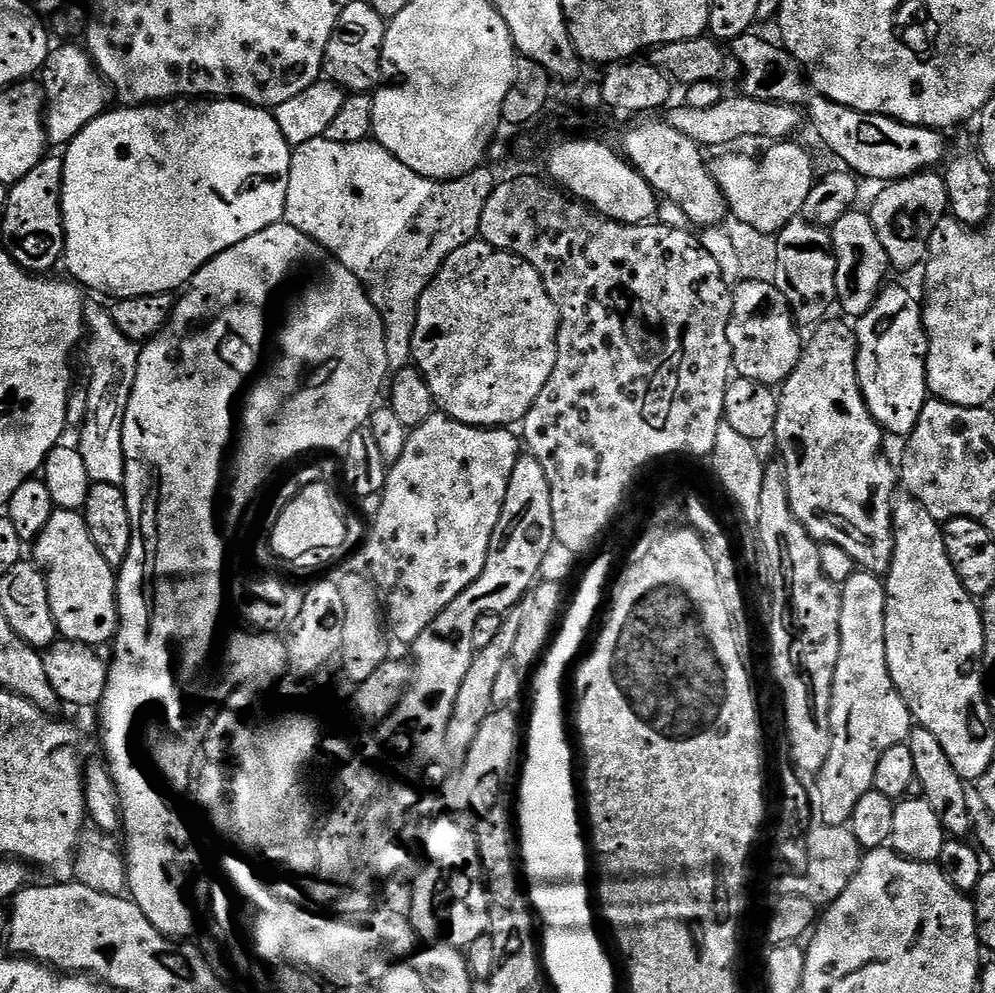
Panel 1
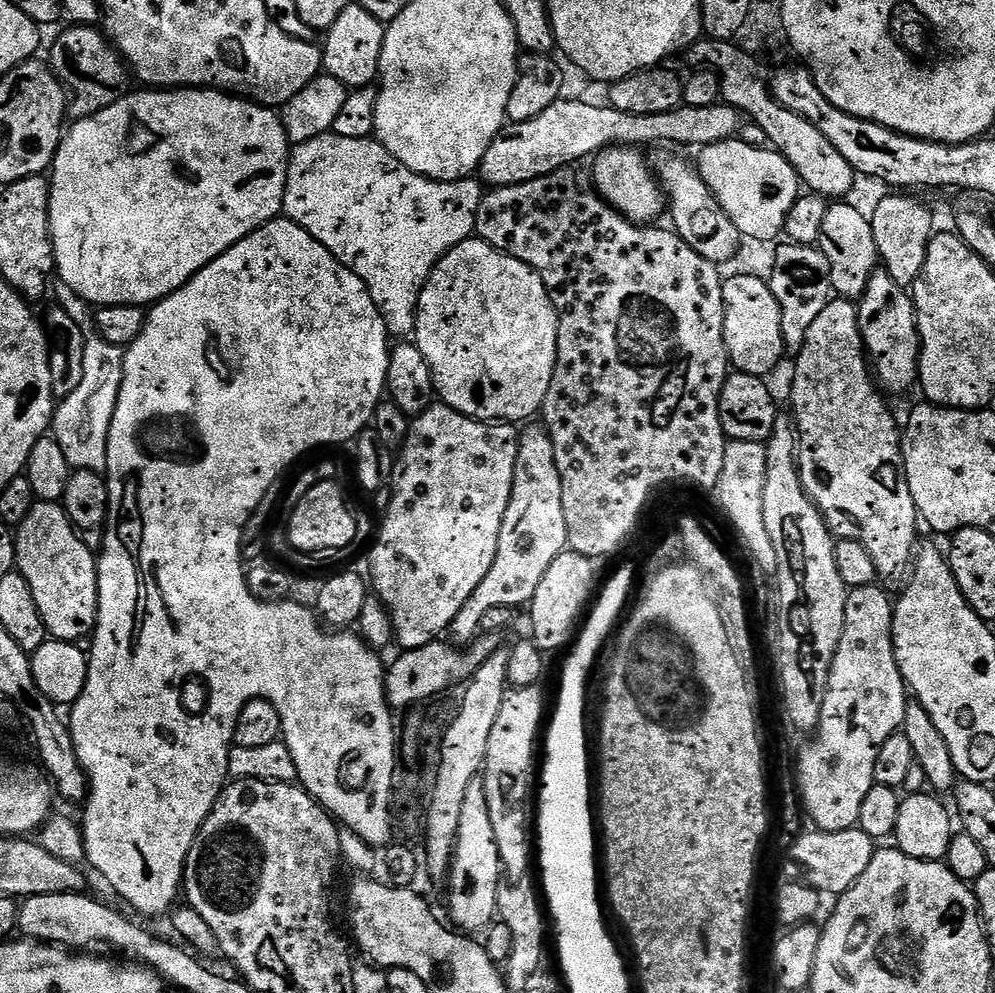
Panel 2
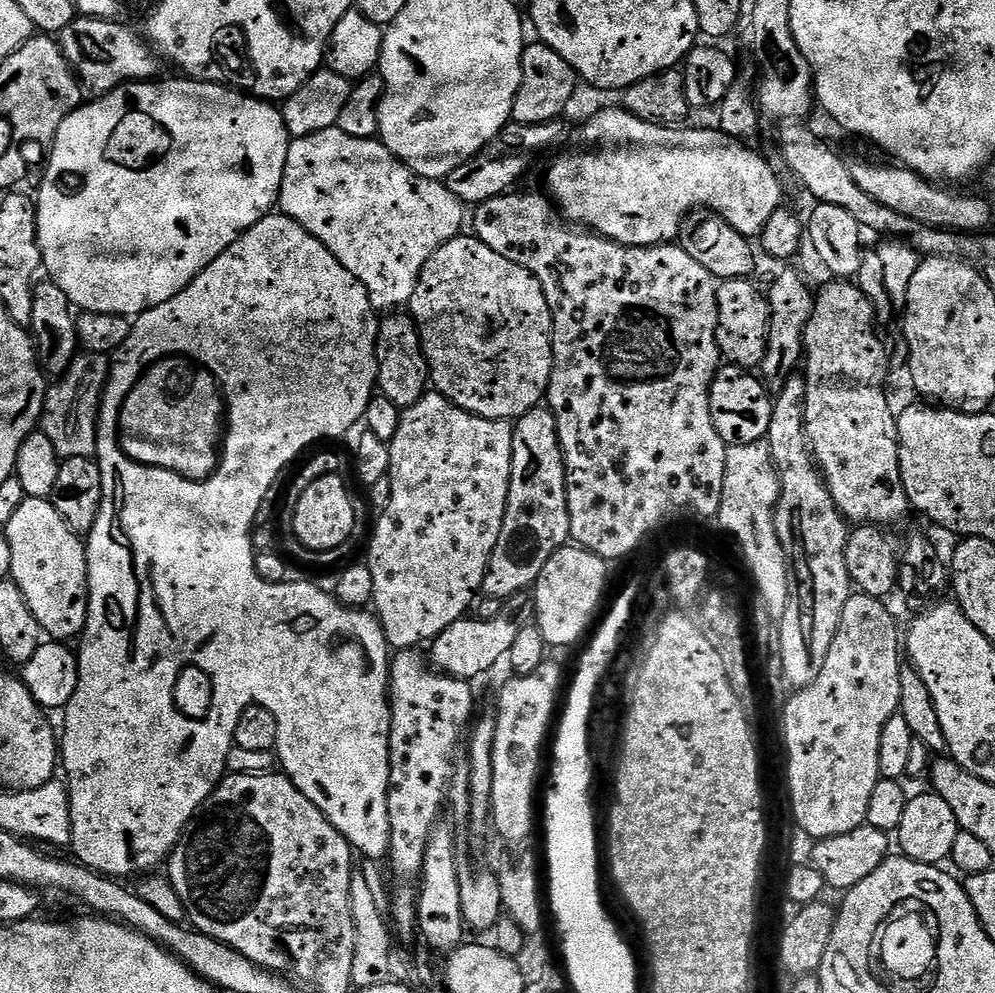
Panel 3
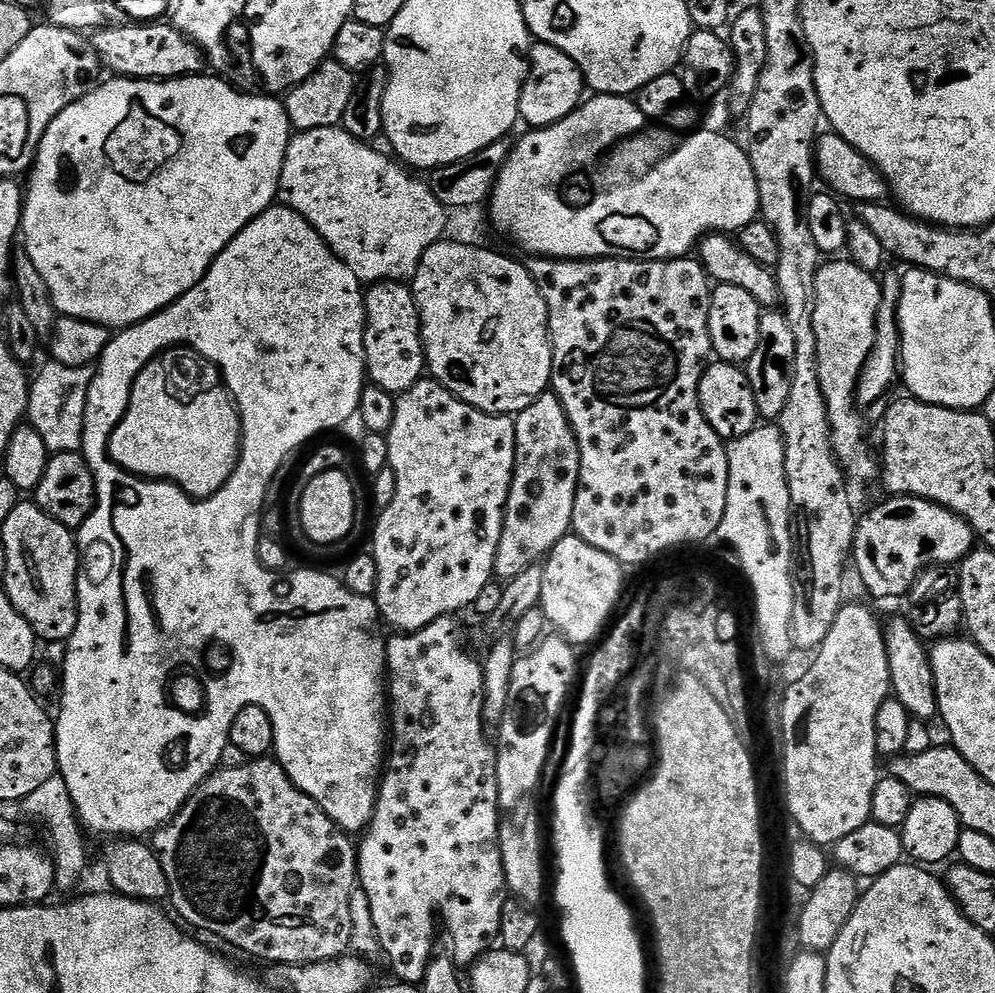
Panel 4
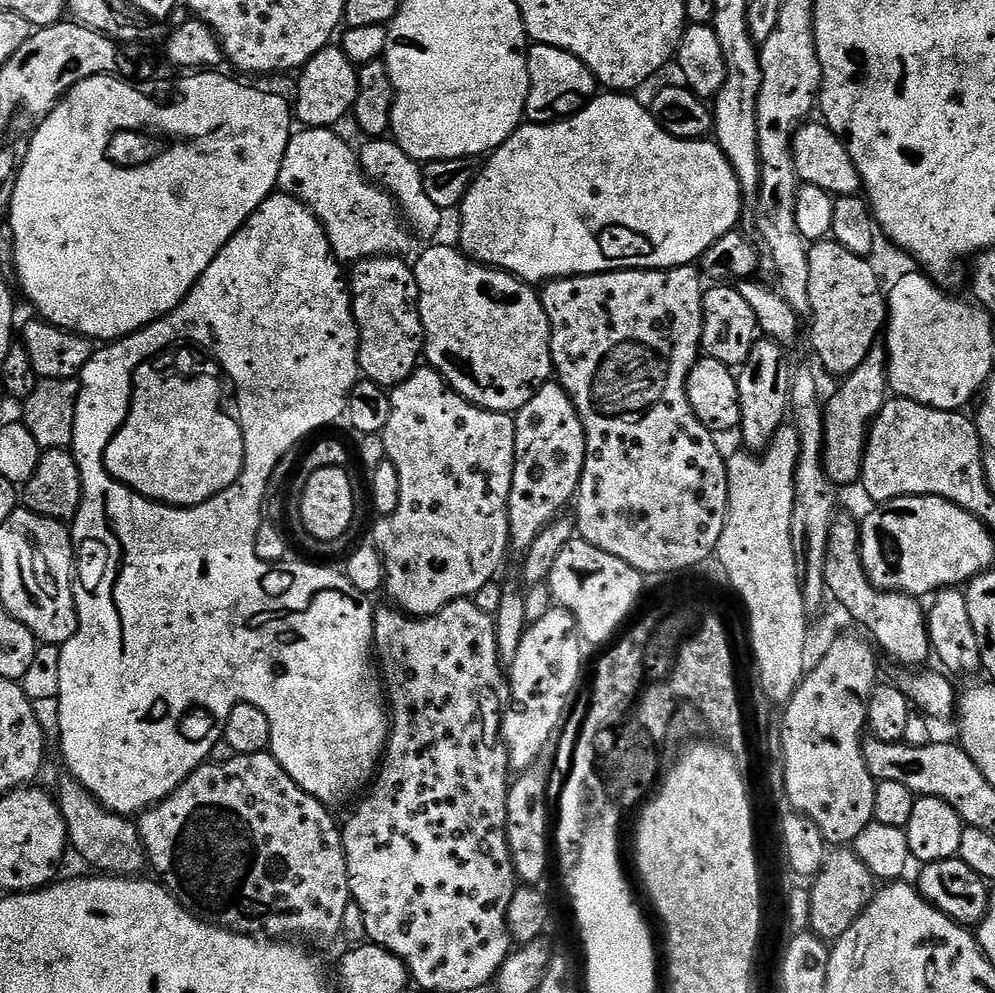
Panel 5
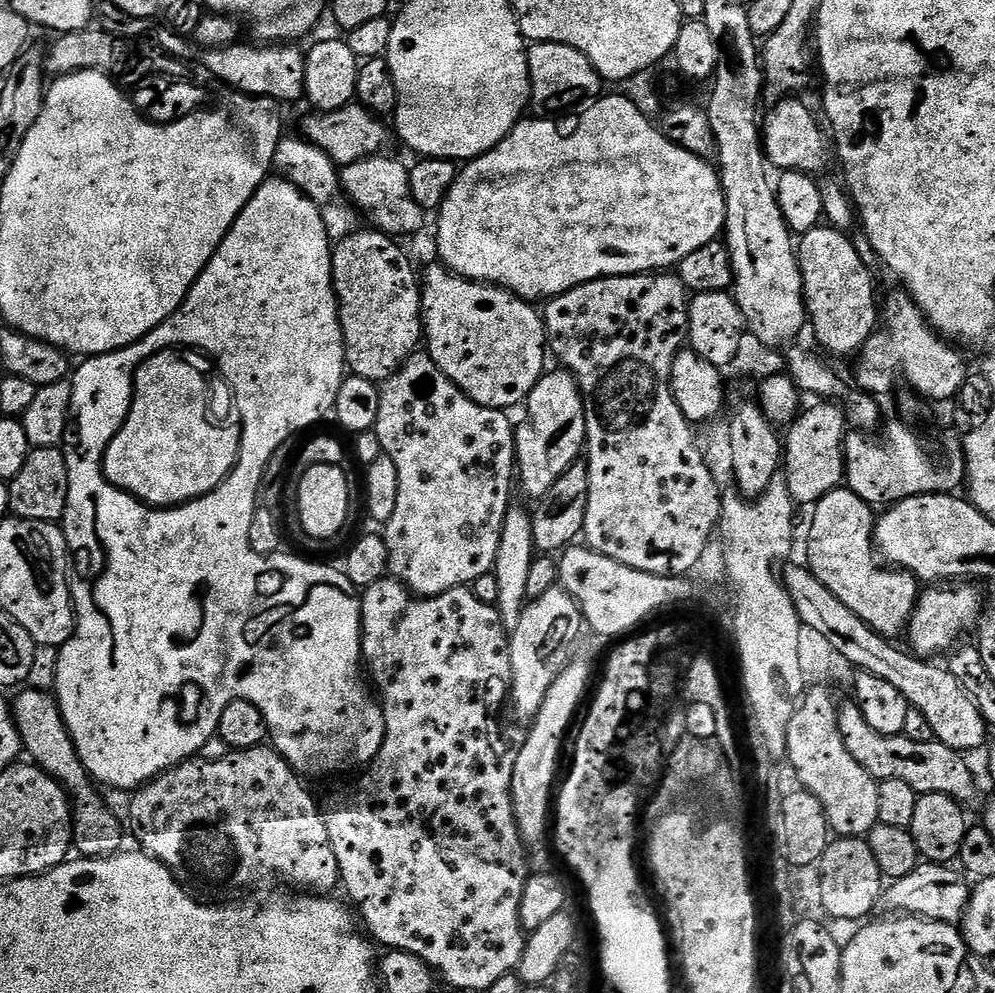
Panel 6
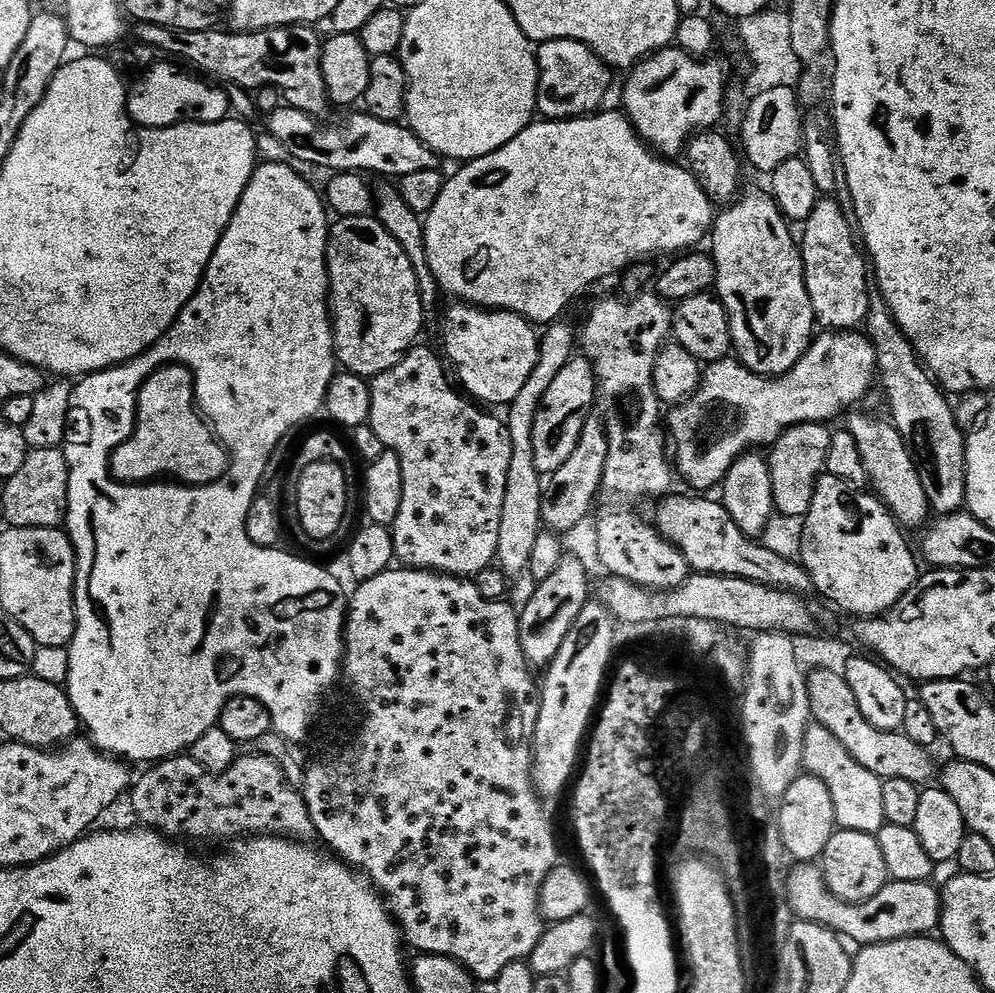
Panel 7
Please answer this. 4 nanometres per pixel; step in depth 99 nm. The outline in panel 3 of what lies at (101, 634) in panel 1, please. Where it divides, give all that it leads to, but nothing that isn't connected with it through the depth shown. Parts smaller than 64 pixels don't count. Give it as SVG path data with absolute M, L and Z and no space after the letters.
M25 496L14 518L10 518L10 522L3 527L6 538L10 538L10 578L18 590L22 590L22 598L26 598L30 614L38 618L41 633L47 634L53 641L75 641L83 633L88 617L88 549L85 541L76 536L66 522L62 522L62 514L54 510L51 499Z

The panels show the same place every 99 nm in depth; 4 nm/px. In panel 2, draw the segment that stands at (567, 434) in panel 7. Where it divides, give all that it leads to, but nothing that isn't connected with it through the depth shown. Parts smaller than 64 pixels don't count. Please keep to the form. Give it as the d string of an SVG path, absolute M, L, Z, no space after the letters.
M536 426L521 431L518 439L516 477L510 506L506 506L506 518L502 518L502 530L498 534L494 566L490 566L490 574L478 582L478 590L466 598L466 606L458 610L458 618L454 618L450 629L457 641L464 640L460 642L476 639L481 631L479 622L487 609L500 606L516 610L519 604L524 606L531 602L550 564L568 548L566 514L562 514L562 478L558 478L550 434L542 426Z

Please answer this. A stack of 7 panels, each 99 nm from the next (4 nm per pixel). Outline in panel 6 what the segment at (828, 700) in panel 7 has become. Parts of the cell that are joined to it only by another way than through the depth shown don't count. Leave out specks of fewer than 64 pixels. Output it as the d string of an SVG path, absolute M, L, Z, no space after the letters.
M855 702L841 703L840 729L842 738L846 742L846 750L862 766L862 770L869 772L876 781L898 778L898 782L910 782L918 794L929 792L930 794L946 794L957 802L972 800L976 796L976 780L968 769L968 764L963 755L955 752L950 746L934 739L930 742L910 742L905 736L883 736L878 734L862 718L862 710Z

